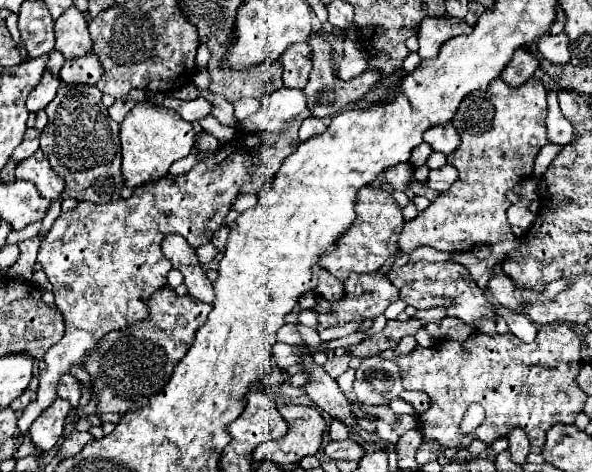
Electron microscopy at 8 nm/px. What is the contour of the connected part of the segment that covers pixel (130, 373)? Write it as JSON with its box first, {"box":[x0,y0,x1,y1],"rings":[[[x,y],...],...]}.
{"box":[83,286,211,416],"rings":[[[163,286],[149,298],[149,320],[141,320],[125,330],[105,334],[97,346],[85,356],[83,370],[91,376],[91,394],[97,398],[97,416],[107,412],[127,414],[147,404],[149,396],[161,392],[169,382],[177,360],[181,360],[193,344],[195,332],[205,324],[211,304],[197,298],[177,296],[175,290]]]}

